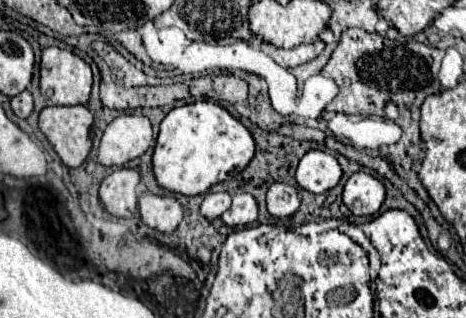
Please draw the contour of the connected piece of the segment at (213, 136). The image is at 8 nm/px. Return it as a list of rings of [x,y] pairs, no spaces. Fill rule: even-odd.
[[[197,101],[191,105],[181,105],[181,107],[171,109],[161,121],[157,145],[153,151],[153,173],[159,187],[171,193],[193,197],[193,195],[205,193],[211,185],[225,181],[231,171],[243,171],[253,159],[253,153],[255,153],[255,141],[249,129],[241,121],[231,117],[221,105],[213,101]]]

